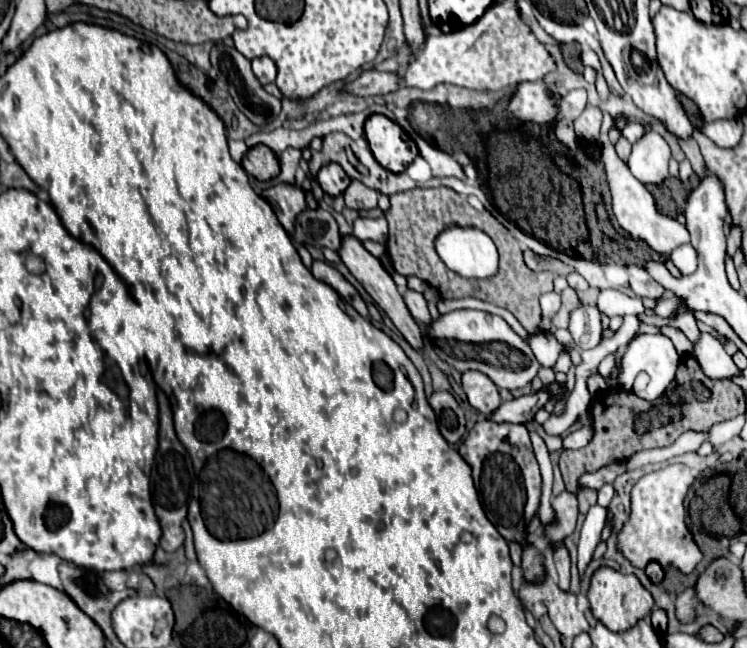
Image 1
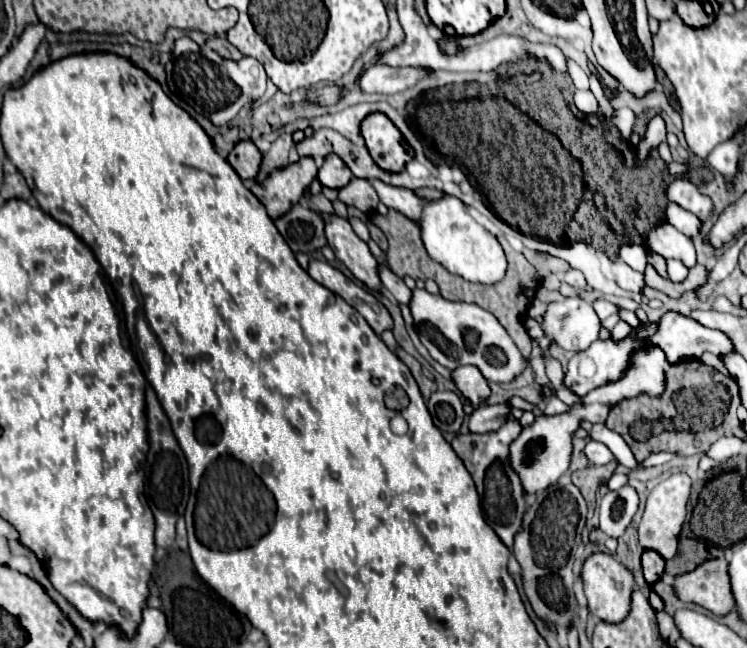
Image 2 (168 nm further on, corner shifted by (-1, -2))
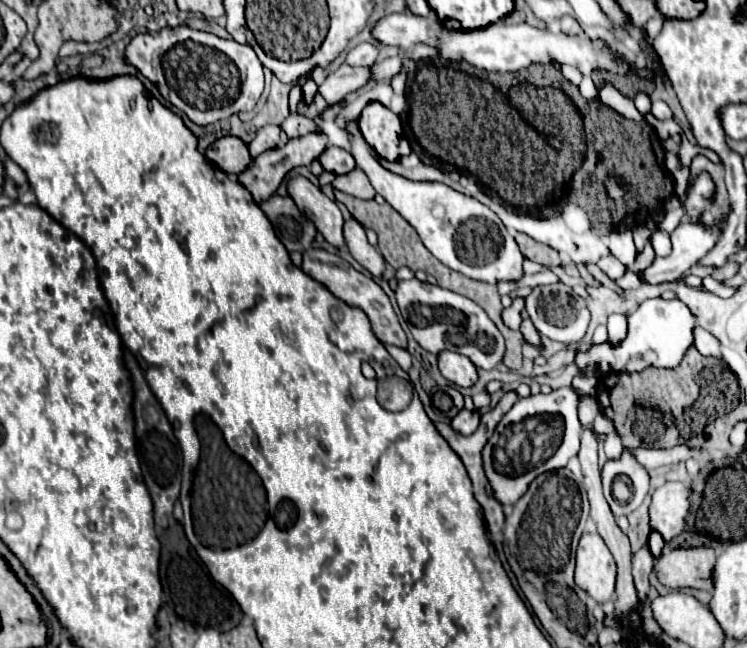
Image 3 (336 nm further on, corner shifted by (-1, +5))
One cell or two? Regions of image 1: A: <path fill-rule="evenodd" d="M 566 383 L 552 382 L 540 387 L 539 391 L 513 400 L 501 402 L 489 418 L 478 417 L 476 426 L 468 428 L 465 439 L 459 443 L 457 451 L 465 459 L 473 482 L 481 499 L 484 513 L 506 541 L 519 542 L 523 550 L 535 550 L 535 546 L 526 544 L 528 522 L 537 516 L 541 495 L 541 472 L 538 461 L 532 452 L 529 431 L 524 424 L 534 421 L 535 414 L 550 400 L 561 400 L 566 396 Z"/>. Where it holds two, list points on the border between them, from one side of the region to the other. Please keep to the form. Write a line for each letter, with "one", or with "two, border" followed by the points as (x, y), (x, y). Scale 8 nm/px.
A: two, border (488, 418), (498, 423), (517, 422), (523, 424)

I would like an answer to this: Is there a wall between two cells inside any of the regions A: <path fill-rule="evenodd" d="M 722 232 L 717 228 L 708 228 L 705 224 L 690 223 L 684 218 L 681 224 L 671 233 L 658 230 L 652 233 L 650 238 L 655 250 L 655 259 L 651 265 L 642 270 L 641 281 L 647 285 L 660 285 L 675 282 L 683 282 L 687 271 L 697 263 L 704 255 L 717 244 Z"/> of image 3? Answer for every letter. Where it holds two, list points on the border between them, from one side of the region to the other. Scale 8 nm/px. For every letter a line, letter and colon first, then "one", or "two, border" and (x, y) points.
A: two, border (670, 235), (670, 253), (665, 256), (656, 256)

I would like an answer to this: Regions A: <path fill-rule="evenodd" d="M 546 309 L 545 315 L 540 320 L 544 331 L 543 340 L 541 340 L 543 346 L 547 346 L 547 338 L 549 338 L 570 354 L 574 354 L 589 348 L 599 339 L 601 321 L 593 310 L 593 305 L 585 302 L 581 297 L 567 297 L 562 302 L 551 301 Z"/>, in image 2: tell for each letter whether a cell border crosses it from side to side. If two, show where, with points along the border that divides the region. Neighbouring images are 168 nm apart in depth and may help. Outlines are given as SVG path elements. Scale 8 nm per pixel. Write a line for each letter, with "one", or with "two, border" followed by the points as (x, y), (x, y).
A: one

